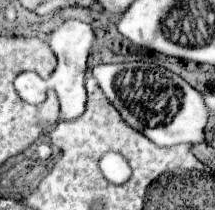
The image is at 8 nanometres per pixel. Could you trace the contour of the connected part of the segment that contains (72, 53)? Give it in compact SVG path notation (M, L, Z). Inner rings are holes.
M66 20L48 34L48 44L58 58L56 72L48 78L48 82L50 82L50 88L54 88L60 98L60 120L74 120L86 108L84 74L86 74L86 60L88 60L92 42L94 42L94 32L90 24L80 20Z

